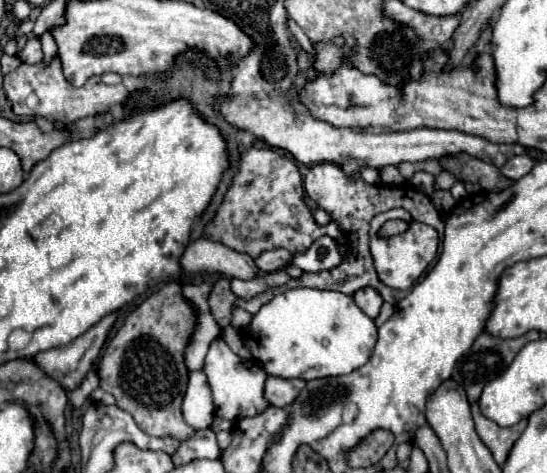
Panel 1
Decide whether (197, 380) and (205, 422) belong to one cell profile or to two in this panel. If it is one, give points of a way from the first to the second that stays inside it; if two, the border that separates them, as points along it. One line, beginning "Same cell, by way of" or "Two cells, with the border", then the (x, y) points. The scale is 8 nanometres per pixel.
Same cell, by way of (199, 401)

